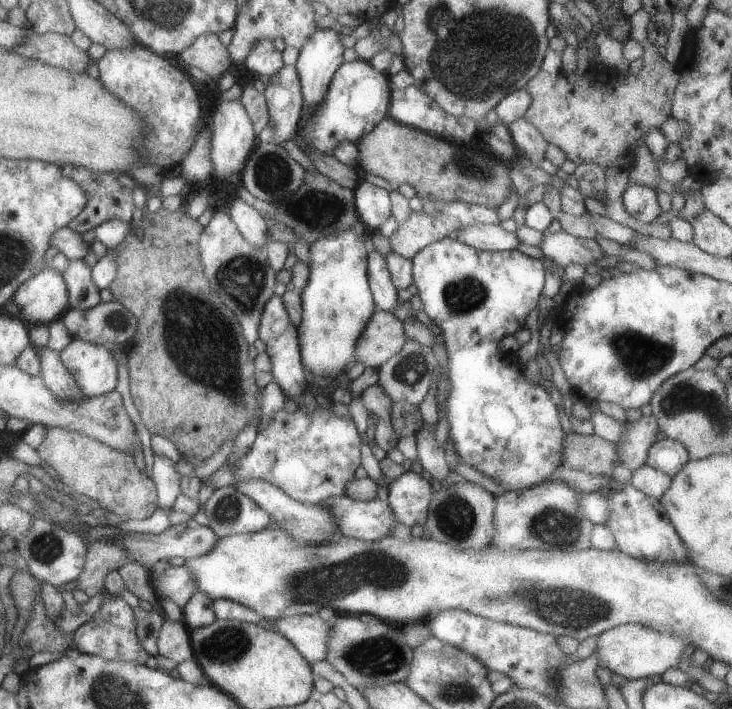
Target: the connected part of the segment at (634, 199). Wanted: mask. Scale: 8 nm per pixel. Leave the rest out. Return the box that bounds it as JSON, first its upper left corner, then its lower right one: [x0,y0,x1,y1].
[623,184,662,224]

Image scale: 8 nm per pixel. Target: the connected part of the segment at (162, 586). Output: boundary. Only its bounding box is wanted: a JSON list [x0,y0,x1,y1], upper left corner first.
[150,565,198,608]

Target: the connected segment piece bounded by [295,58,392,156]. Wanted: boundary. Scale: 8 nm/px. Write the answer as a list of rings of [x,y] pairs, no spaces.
[[[364,59],[345,61],[334,73],[328,92],[314,114],[310,118],[301,118],[304,123],[299,126],[295,144],[305,153],[320,152],[332,156],[340,142],[355,143],[370,134],[389,116],[392,90],[389,78],[389,74],[376,70]]]

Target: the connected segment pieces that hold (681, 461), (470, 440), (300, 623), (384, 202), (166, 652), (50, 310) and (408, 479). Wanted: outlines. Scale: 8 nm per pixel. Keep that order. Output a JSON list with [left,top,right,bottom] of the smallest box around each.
[[646,437,690,477],[411,236,567,491],[272,615,333,664],[353,180,392,232],[157,620,195,664],[14,265,68,326],[387,472,431,526]]

